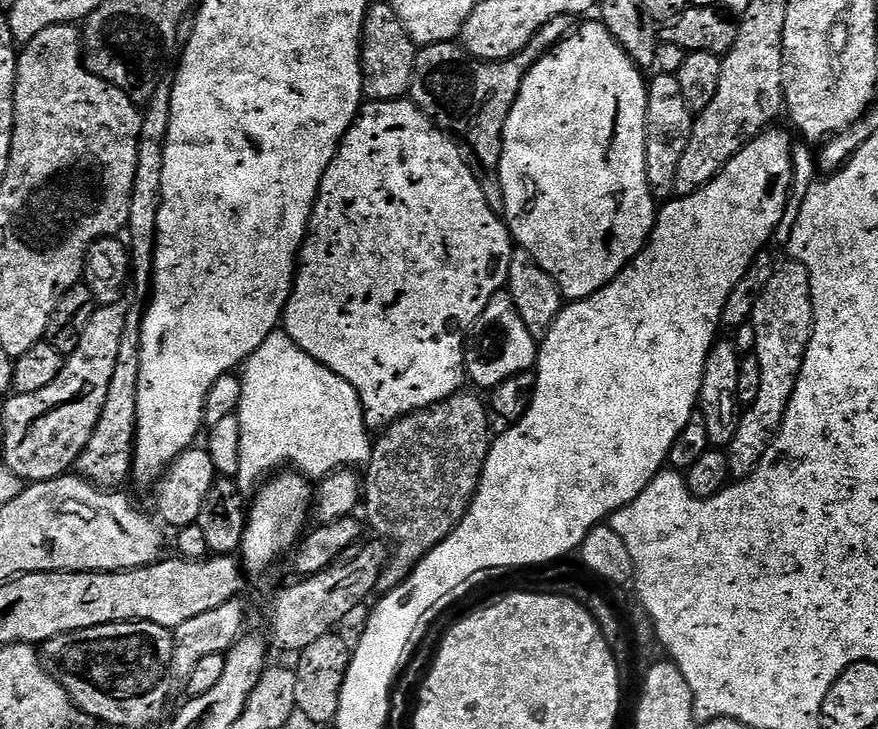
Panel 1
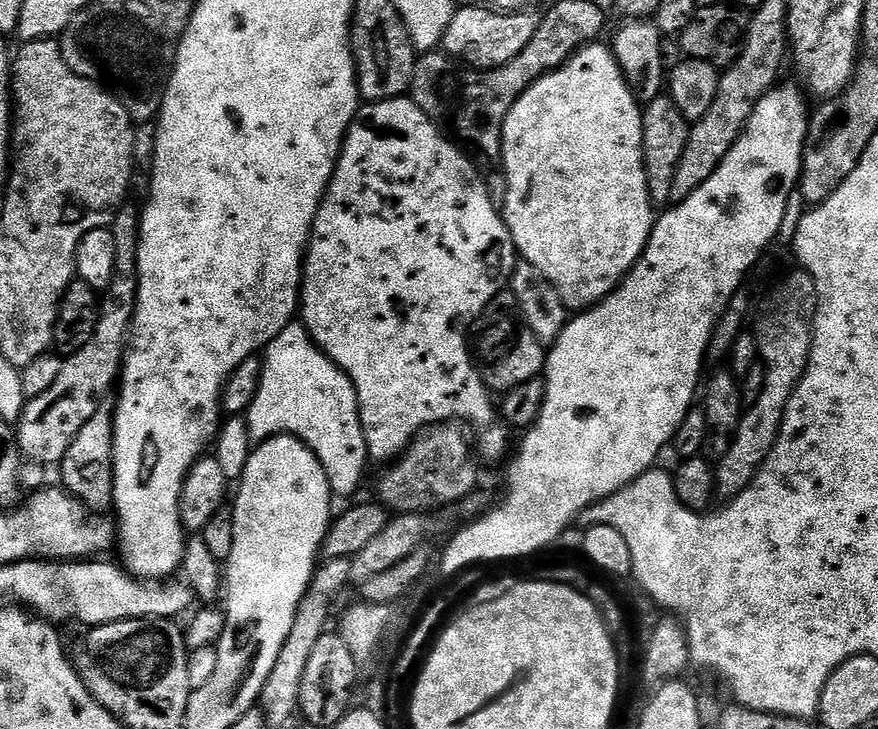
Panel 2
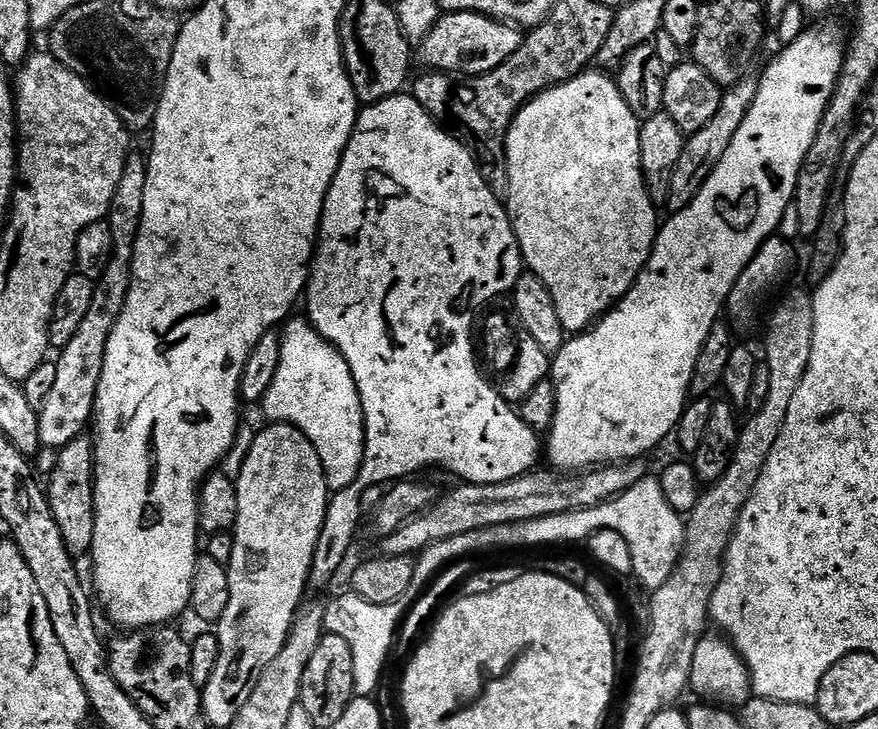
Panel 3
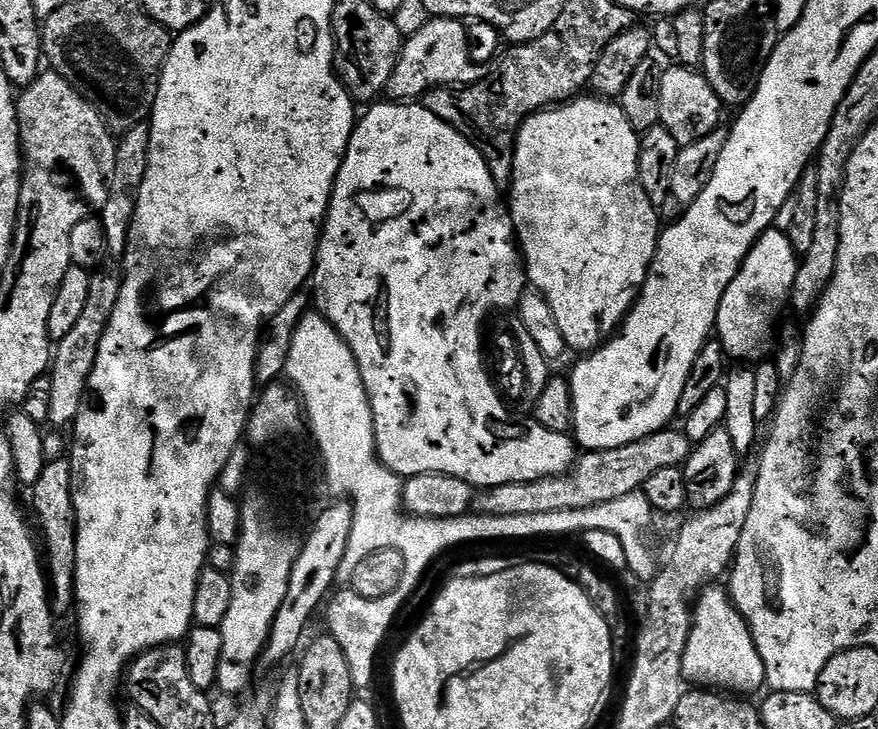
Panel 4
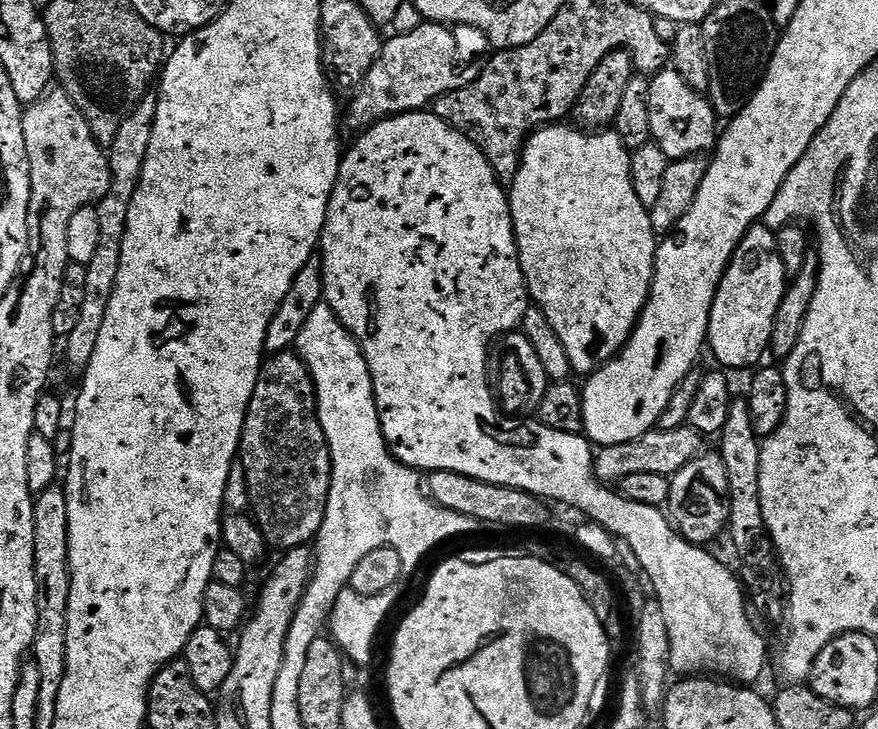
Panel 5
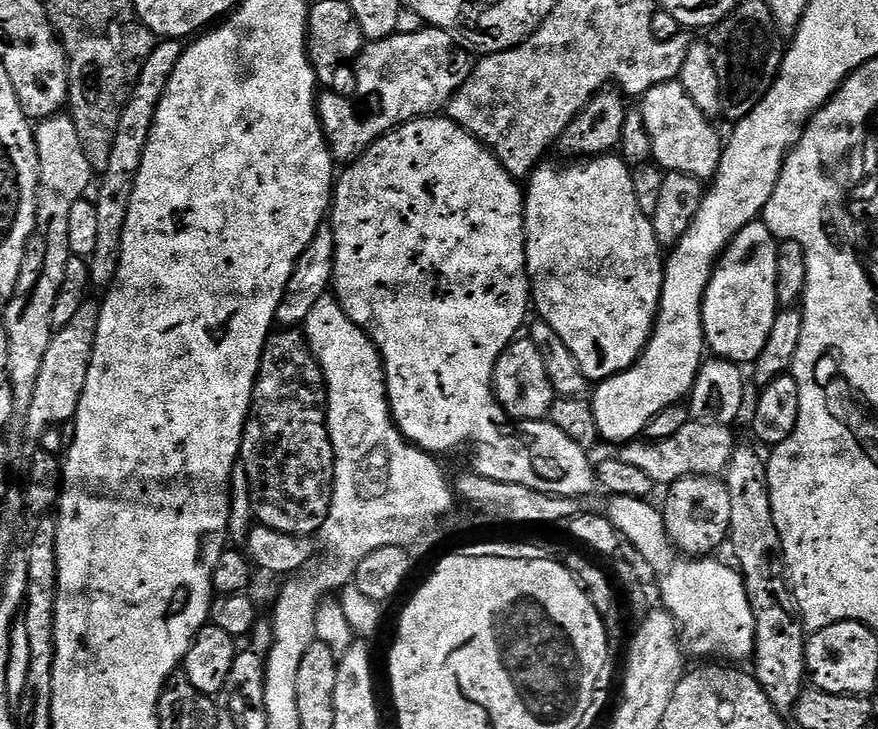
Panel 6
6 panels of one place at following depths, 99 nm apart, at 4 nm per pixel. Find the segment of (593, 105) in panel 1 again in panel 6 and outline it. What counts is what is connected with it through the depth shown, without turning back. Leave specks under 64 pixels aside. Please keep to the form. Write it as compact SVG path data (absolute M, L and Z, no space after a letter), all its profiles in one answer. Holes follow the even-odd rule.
M605 154L595 158L585 159L583 162L572 162L569 168L537 167L526 184L524 192L524 253L528 259L528 283L530 285L530 300L534 305L541 321L566 342L570 354L574 354L578 366L582 366L582 374L590 382L609 380L619 372L625 372L635 364L638 357L644 353L648 339L652 337L652 327L656 324L656 314L660 310L660 291L664 285L665 257L658 238L654 234L654 226L649 216L642 214L642 206L638 206L638 198L634 198L634 182L632 169L616 154Z

